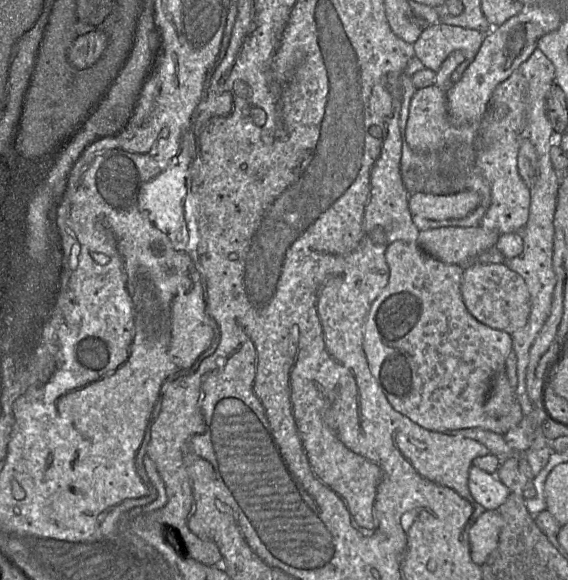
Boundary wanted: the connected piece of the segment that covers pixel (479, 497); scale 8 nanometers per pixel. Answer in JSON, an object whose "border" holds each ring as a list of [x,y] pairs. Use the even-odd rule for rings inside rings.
{"border":[[[474,465],[469,469],[468,488],[473,499],[486,510],[497,510],[511,493],[496,475]]]}

